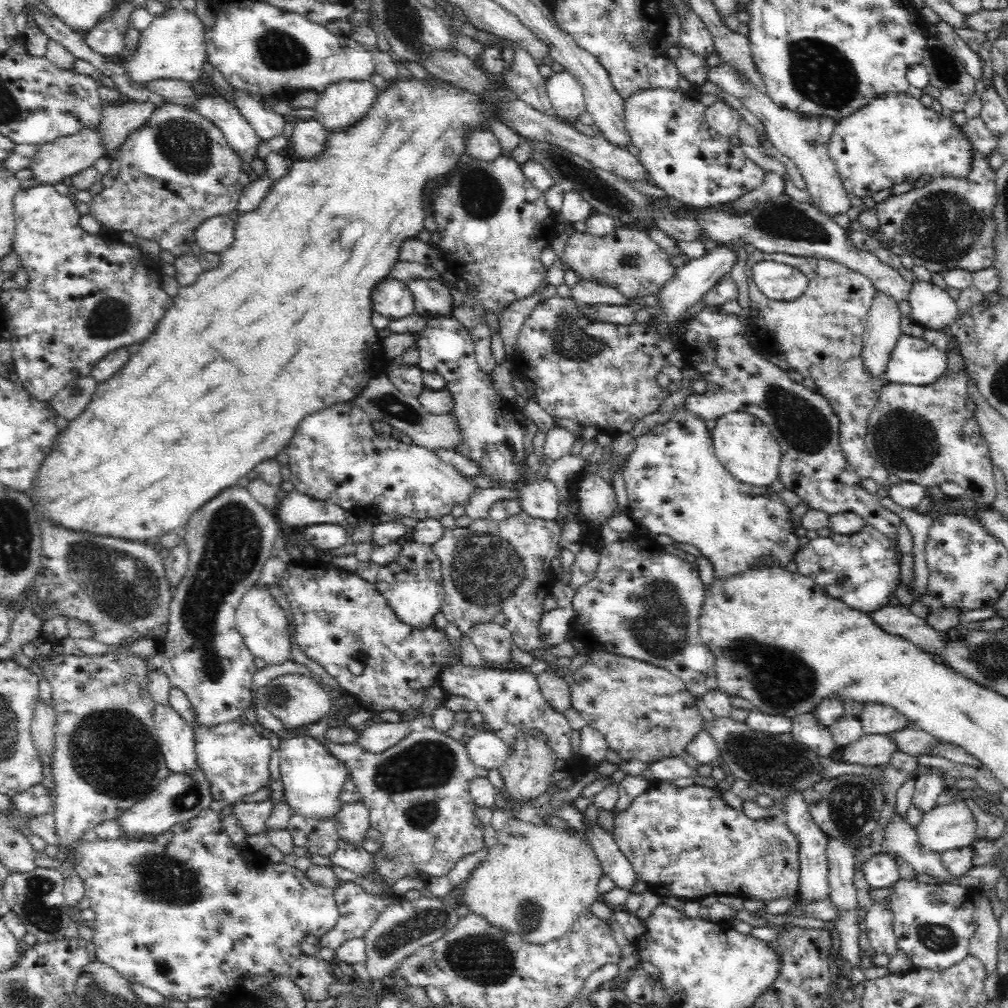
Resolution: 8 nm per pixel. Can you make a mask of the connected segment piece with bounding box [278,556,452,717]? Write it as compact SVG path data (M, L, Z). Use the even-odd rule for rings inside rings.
M303 556L298 560L289 560L289 566L278 583L287 596L296 644L308 658L323 666L340 688L361 704L361 708L375 715L384 710L398 710L416 717L420 714L432 715L436 708L444 705L448 694L439 685L440 674L442 668L452 665L452 655L448 651L450 640L442 629L433 624L424 630L416 630L400 622L374 584L362 579L355 571L345 571L334 563L325 563L318 558ZM352 660L359 660L364 666L360 676L350 672L348 664Z

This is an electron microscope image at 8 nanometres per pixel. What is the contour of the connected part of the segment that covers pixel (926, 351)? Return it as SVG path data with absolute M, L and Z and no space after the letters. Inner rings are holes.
M902 333L890 354L885 378L898 384L934 384L946 374L948 354L919 337Z

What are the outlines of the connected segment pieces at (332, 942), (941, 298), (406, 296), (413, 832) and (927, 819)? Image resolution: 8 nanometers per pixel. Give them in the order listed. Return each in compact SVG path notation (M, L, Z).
M343 882L335 891L335 900L339 911L338 923L319 941L321 947L332 951L336 951L346 940L363 938L378 914L386 906L400 902L401 898L390 896L383 900L367 893L356 883Z
M913 281L907 300L914 320L926 329L940 330L958 318L956 301L933 282Z
M387 276L371 291L372 312L390 320L414 314L412 293L402 281Z
M436 727L411 731L398 744L378 754L366 751L358 741L336 744L325 738L318 739L347 766L350 783L364 797L364 805L370 809L372 831L378 831L382 836L382 846L373 853L373 864L378 866L381 876L394 880L394 885L407 876L420 880L424 876L448 875L462 857L482 850L483 831L473 825L471 812L475 804L469 793L470 781L476 778L476 768L465 743L454 740L446 731L438 731Z
M958 798L948 804L938 805L934 810L922 816L920 824L915 827L917 845L920 850L942 854L946 850L969 846L975 835L976 821L964 800Z

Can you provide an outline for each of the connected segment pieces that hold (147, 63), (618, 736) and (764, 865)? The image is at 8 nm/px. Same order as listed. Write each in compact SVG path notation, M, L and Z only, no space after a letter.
M181 7L165 10L162 16L152 20L148 28L141 32L138 48L117 59L127 79L139 89L148 89L148 84L161 80L182 80L189 83L200 78L202 66L206 62L206 42L204 25L194 11Z
M595 650L589 651L584 664L569 675L568 680L574 710L580 712L589 727L603 734L609 749L618 754L620 764L632 760L652 764L662 758L679 756L704 726L704 717L700 715L694 694L682 678L671 674L666 667Z
M658 781L654 783L644 794L640 794L640 796L632 802L632 806L630 806L624 814L614 816L614 828L611 834L618 847L620 847L620 851L622 851L622 853L628 857L628 861L632 863L637 878L648 885L648 892L654 893L662 899L674 897L686 899L687 901L696 901L706 896L732 895L740 896L746 900L761 901L767 904L769 901L780 898L780 896L797 897L800 892L798 843L794 835L787 829L783 815L758 820L751 819L746 817L742 810L730 807L721 796L718 796L716 792L705 786L694 785L686 786L686 788L678 788L667 782Z

